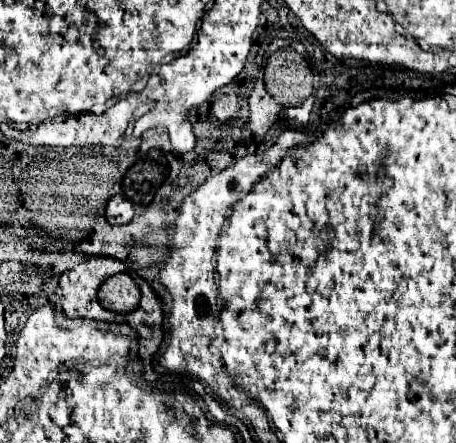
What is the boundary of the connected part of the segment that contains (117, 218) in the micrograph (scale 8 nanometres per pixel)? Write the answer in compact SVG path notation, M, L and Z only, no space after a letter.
M115 195L109 203L107 203L107 209L105 209L105 217L111 225L125 225L133 219L133 205L123 199L121 195Z

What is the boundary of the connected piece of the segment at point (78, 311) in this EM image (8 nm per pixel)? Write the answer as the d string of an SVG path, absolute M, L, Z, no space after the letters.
M83 267L69 269L61 275L61 295L63 295L63 311L67 317L91 317L103 321L115 321L117 315L107 311L103 303L97 299L97 291L101 283L107 279L101 275L89 275Z

